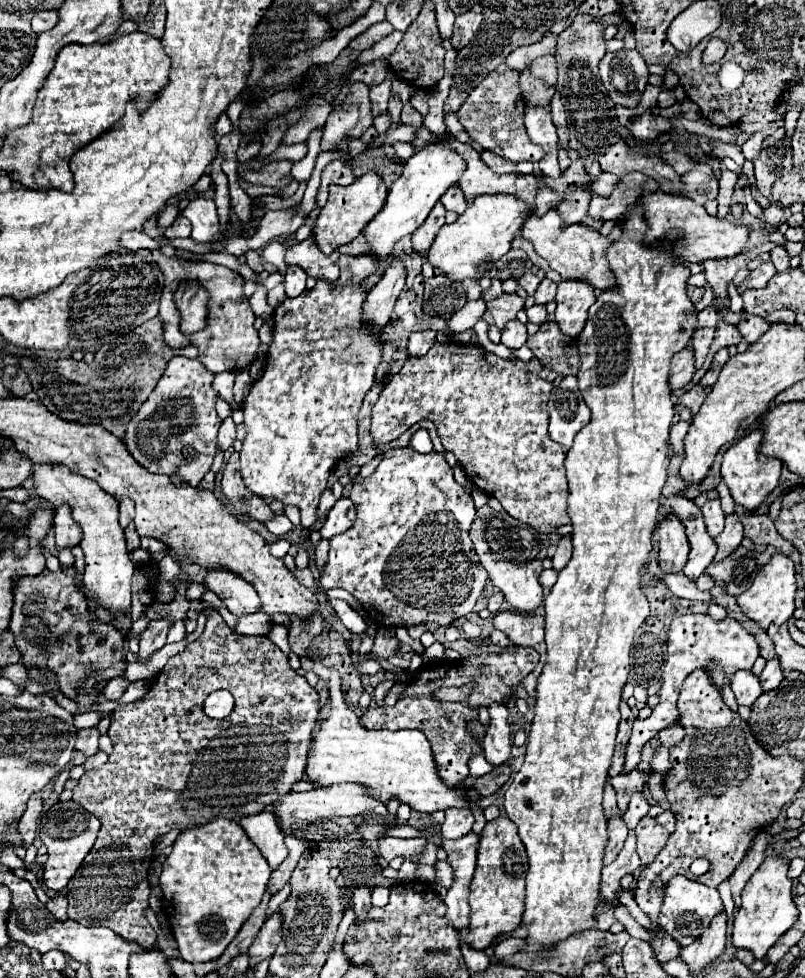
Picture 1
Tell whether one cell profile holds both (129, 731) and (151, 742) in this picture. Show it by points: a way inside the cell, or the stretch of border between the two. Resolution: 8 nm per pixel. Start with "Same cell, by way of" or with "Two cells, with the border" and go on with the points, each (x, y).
Same cell, by way of (138, 740)

